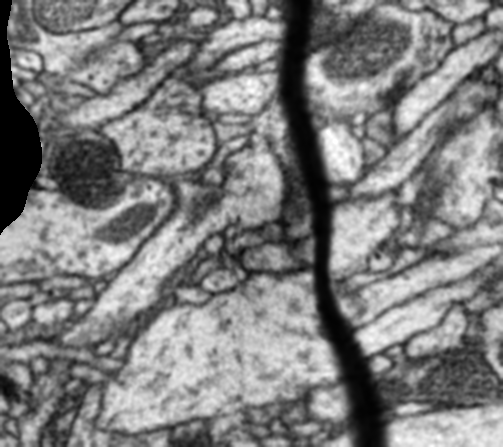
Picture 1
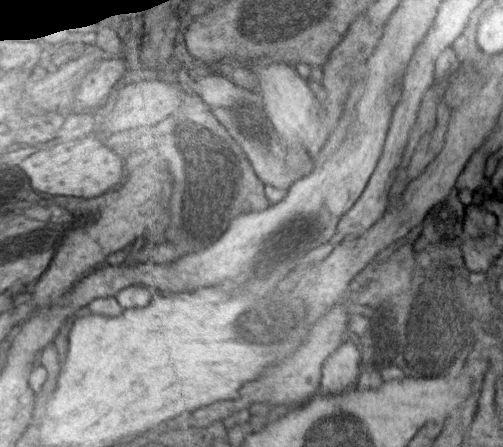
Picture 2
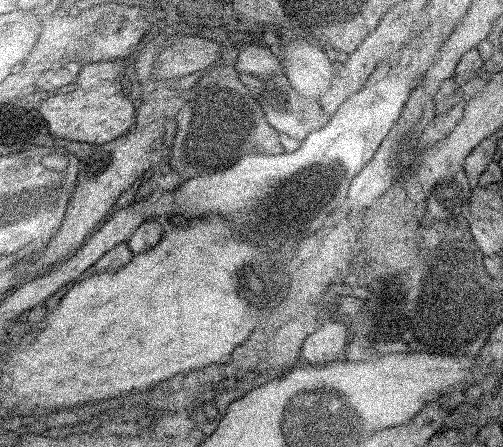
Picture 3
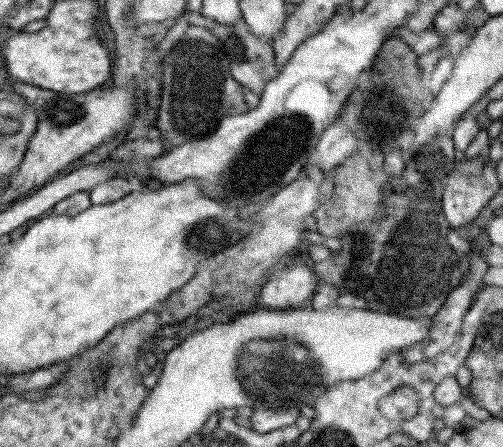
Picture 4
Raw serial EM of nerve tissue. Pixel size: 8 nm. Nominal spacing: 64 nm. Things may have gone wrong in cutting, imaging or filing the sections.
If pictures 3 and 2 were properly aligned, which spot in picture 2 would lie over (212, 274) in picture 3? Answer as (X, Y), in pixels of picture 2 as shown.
(201, 332)

